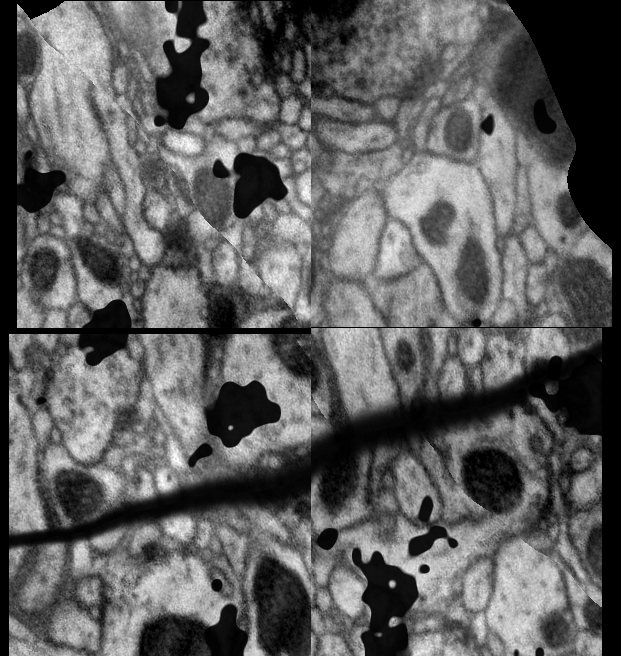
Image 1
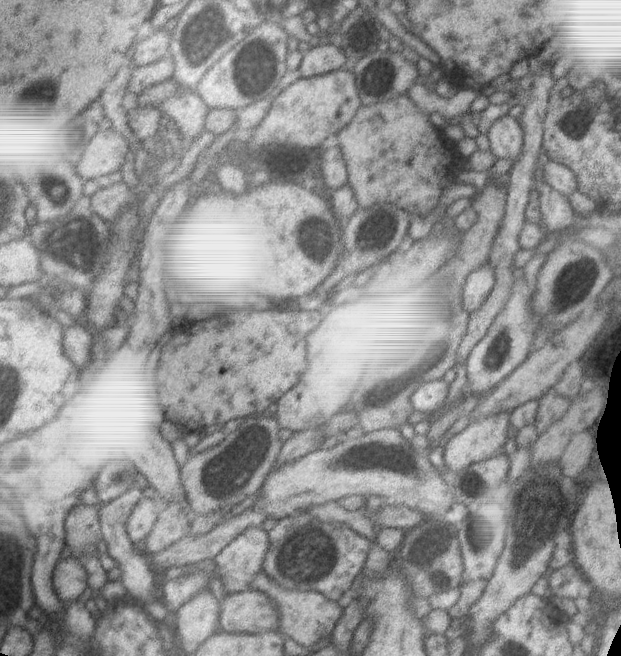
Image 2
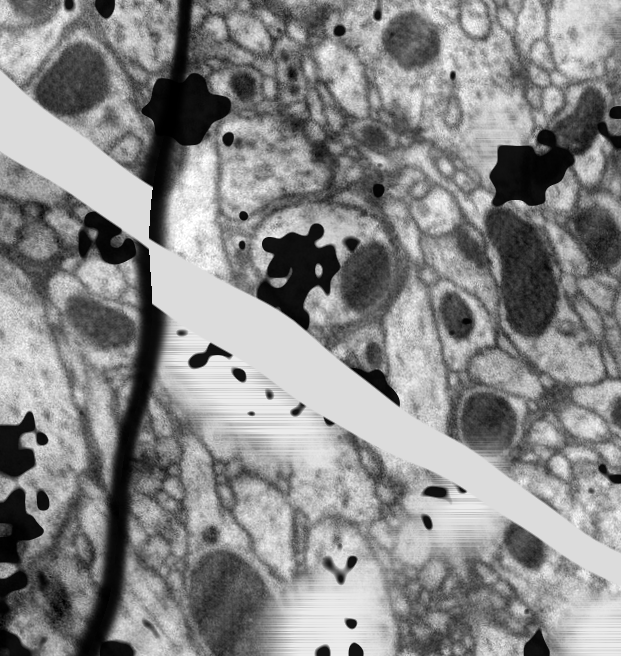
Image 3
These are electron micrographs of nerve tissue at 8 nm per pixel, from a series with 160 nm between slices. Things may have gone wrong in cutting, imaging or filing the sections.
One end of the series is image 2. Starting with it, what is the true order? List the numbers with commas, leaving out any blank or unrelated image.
2, 1, 3

